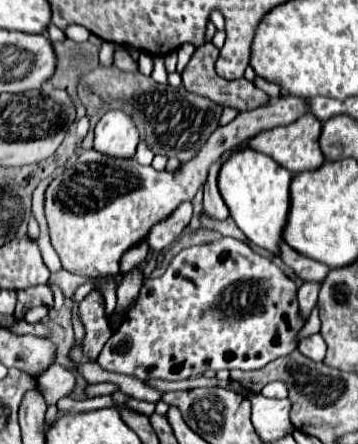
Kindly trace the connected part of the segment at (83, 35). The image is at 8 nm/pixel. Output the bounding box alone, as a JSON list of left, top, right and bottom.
[65,24,91,42]

